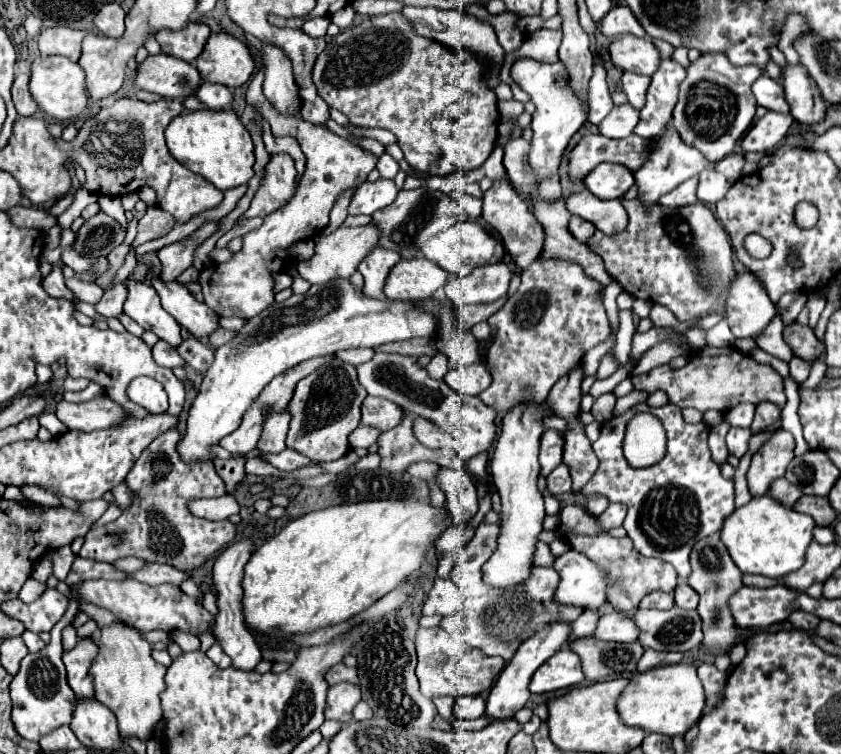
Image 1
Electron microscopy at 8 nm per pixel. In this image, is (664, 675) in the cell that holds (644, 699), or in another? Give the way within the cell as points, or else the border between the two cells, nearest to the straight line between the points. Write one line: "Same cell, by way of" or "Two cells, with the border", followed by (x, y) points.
Same cell, by way of (647, 697)

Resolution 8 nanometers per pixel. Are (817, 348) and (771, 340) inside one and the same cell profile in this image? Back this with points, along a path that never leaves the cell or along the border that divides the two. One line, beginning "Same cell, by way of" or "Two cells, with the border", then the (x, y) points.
Two cells, with the border (785, 324), (782, 335), (785, 339), (785, 342), (787, 342), (787, 344), (791, 347), (794, 356)

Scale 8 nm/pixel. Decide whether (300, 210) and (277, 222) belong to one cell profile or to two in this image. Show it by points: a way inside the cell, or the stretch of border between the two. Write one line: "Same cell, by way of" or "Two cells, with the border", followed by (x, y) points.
Same cell, by way of (288, 217)

